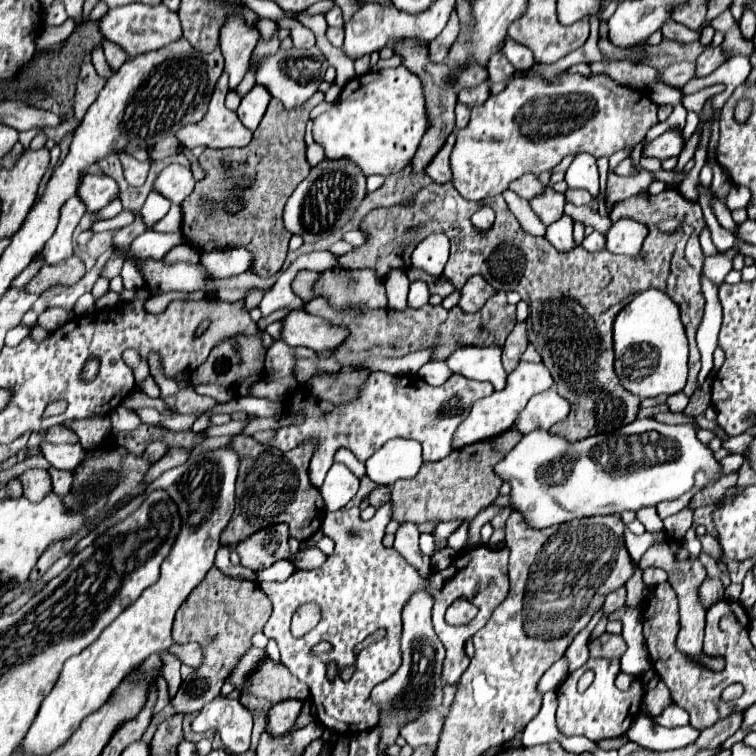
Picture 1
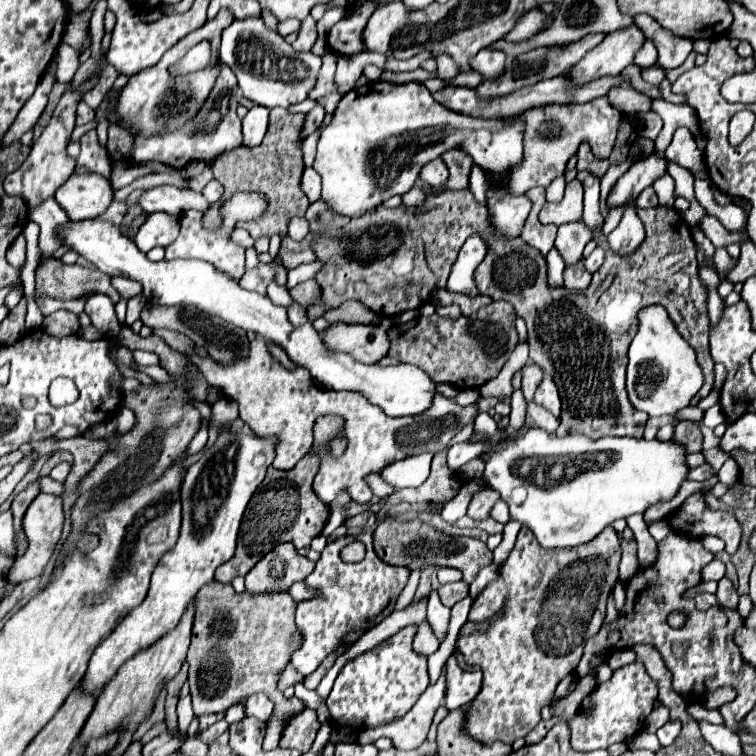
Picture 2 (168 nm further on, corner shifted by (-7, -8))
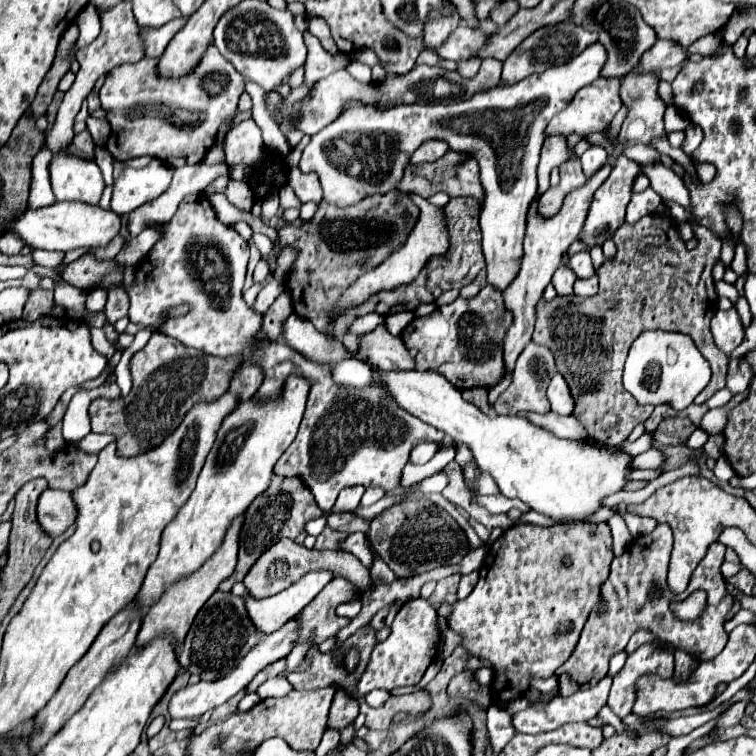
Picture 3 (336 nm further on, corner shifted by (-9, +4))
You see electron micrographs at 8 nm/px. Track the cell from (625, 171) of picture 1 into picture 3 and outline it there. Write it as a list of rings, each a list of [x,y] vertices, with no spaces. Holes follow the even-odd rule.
[[[641,70],[631,72],[631,76],[625,76],[621,80],[619,96],[621,96],[621,102],[627,106],[627,118],[625,118],[621,132],[619,132],[619,138],[623,142],[649,144],[651,138],[661,136],[665,132],[663,130],[665,104],[659,98],[659,76],[657,76],[657,72],[641,72]]]

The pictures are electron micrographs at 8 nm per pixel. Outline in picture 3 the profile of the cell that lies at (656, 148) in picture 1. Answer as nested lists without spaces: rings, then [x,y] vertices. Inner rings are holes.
[[[625,156],[617,158],[609,178],[595,192],[589,214],[587,214],[587,220],[585,220],[585,226],[583,226],[583,232],[579,234],[579,240],[585,242],[587,250],[593,248],[593,246],[603,246],[603,242],[613,238],[615,230],[625,222],[625,206],[631,200],[631,184],[633,184],[635,176],[639,176],[639,174],[641,174],[641,170],[639,170],[637,162],[633,162],[633,160],[625,158]]]

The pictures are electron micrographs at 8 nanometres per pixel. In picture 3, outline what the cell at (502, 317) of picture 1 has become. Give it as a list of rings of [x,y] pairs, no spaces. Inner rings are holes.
[[[489,284],[471,300],[457,298],[453,304],[437,308],[433,314],[415,318],[403,332],[407,348],[415,348],[417,368],[445,376],[455,388],[489,388],[503,376],[503,336],[511,324],[511,312],[503,306],[503,294]]]

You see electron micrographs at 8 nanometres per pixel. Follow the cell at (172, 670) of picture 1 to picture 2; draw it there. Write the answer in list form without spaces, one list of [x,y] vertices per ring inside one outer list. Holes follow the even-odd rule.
[[[190,694],[179,699],[179,704],[177,704],[176,712],[178,717],[178,728],[182,734],[187,736],[188,726],[195,717]]]

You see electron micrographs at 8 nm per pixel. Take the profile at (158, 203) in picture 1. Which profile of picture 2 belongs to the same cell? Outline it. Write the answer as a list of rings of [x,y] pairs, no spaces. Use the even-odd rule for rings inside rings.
[[[153,212],[141,224],[135,234],[135,244],[143,252],[149,252],[155,246],[169,246],[179,232],[179,218],[169,216],[167,212]]]

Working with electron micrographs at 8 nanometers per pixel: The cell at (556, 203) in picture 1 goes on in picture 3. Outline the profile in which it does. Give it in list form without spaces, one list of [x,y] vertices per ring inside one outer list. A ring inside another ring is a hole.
[[[559,268],[551,280],[551,284],[555,284],[557,296],[565,296],[565,298],[573,296],[573,282],[575,282],[575,276],[571,276],[571,272],[563,272],[563,268]]]

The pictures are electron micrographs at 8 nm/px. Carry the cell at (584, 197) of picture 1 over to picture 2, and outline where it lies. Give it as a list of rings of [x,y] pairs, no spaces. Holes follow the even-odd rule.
[[[573,180],[565,188],[565,198],[557,204],[545,204],[545,208],[539,214],[539,220],[543,224],[557,224],[579,220],[583,214],[583,184],[579,180]]]

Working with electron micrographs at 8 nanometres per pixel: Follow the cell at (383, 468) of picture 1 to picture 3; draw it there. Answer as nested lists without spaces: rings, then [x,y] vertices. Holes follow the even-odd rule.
[[[419,444],[413,448],[411,452],[411,462],[413,464],[427,464],[427,460],[433,458],[433,454],[437,452],[439,444]]]

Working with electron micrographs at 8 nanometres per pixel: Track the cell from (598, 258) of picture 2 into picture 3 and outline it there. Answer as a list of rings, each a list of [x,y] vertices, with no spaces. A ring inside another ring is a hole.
[[[581,250],[575,256],[571,256],[571,260],[567,262],[567,266],[575,272],[577,278],[591,278],[595,274],[593,264],[591,264],[591,256],[589,256],[587,250]]]

